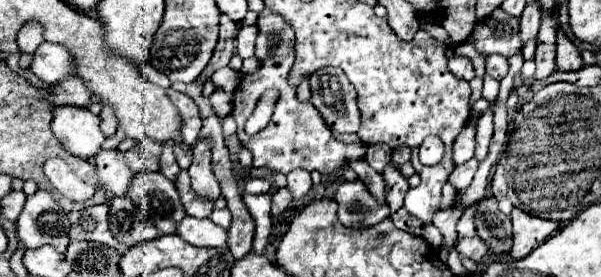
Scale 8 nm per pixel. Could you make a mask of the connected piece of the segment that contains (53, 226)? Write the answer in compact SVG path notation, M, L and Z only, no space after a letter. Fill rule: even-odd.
M36 190L36 194L26 198L24 210L16 222L18 238L26 248L54 246L56 252L66 252L70 238L70 220L62 206L46 190Z

